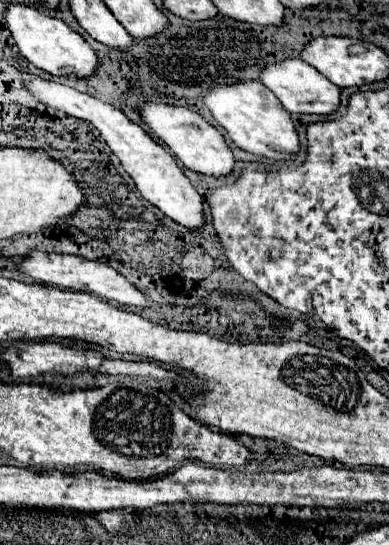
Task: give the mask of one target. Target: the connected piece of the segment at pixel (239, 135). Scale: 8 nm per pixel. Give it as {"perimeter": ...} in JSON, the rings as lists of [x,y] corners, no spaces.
{"perimeter":[[[261,81],[215,87],[205,95],[203,101],[239,149],[275,161],[293,159],[293,155],[299,151],[299,137],[291,115],[285,111],[285,107],[281,107],[281,101]]]}

